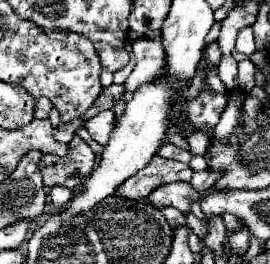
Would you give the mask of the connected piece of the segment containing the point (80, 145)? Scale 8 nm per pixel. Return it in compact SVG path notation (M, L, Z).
M74 136L74 140L70 142L70 150L64 158L42 154L38 166L44 178L44 186L52 188L56 184L62 184L68 188L76 188L92 172L94 164L96 164L96 154L80 136Z

